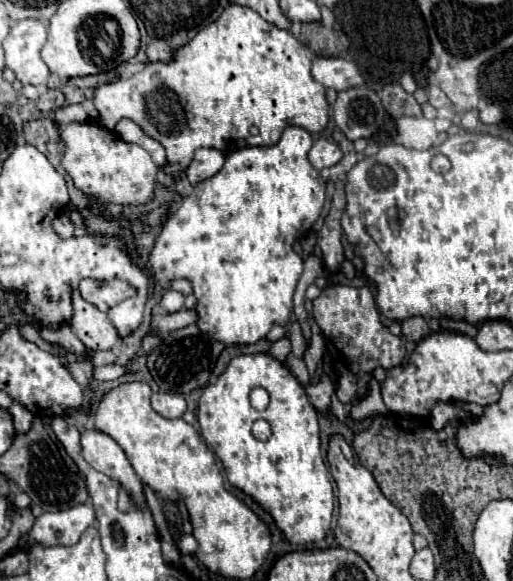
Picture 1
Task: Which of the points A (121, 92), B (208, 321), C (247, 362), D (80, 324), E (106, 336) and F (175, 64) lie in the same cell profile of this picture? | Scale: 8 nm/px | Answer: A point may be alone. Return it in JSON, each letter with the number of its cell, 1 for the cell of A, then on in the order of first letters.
{"A":1,"B":2,"C":3,"D":4,"E":4,"F":1}

